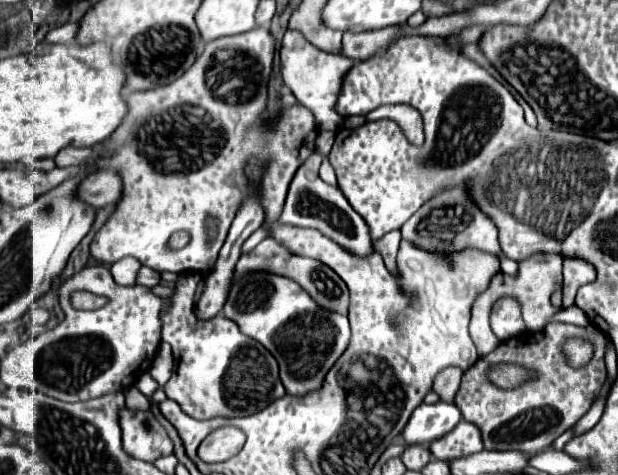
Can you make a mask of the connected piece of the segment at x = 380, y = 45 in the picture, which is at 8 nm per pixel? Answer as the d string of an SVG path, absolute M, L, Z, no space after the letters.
M398 27L366 31L366 33L344 33L344 55L354 61L364 61L374 53L386 49L398 37Z

